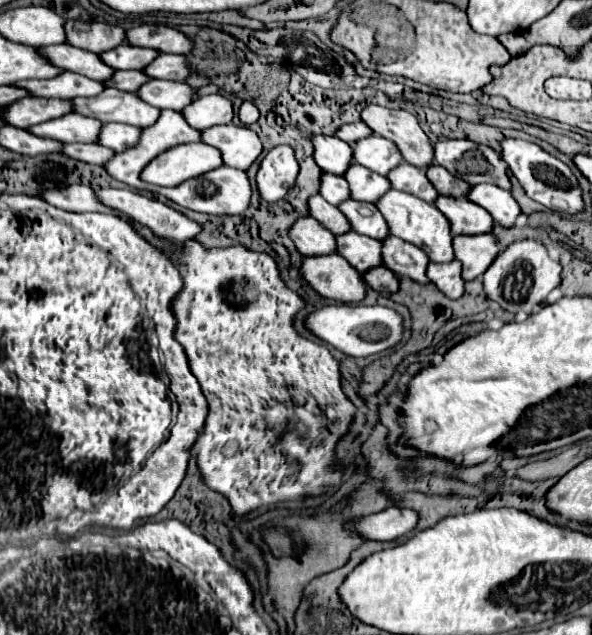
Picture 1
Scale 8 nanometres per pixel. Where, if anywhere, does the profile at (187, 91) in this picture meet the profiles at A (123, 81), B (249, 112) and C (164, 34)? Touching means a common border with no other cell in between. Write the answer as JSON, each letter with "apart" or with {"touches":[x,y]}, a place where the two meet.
{"A":{"touches":[143,84]},"B":"apart","C":"apart"}

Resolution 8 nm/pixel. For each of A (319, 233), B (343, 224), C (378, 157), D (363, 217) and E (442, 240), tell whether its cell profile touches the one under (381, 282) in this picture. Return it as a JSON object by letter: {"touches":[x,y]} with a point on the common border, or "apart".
{"A":"apart","B":"apart","C":"apart","D":"apart","E":"apart"}

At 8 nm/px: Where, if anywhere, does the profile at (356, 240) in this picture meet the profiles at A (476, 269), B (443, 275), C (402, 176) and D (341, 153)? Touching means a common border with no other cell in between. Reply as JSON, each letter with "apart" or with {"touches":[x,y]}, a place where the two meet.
{"A":"apart","B":"apart","C":"apart","D":"apart"}

